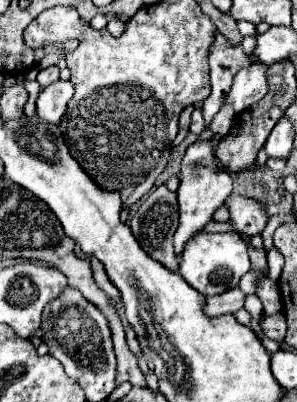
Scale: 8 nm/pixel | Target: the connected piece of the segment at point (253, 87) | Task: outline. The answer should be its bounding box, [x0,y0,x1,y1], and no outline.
[223,64,267,114]

